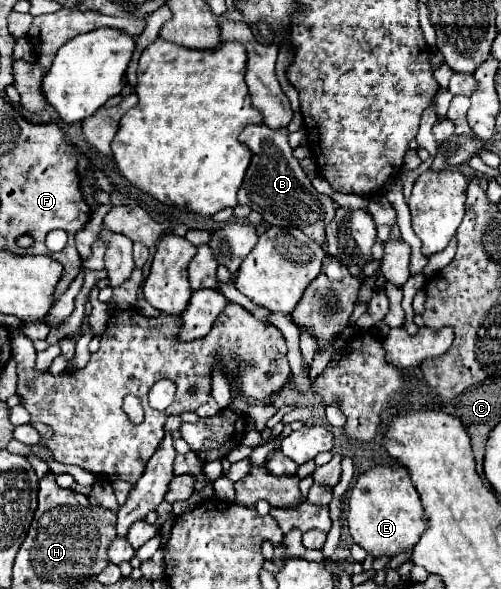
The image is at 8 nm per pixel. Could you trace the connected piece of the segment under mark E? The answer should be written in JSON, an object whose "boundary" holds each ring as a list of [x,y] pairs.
{"boundary":[[[377,465],[359,475],[349,495],[347,523],[353,541],[373,557],[383,553],[393,557],[401,551],[413,549],[425,531],[425,521],[419,493],[411,483],[409,471],[401,465]]]}

